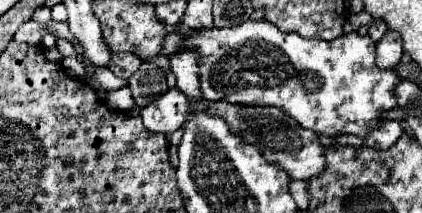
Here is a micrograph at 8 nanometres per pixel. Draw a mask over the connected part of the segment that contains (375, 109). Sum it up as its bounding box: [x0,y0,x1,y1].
[182,20,400,136]

